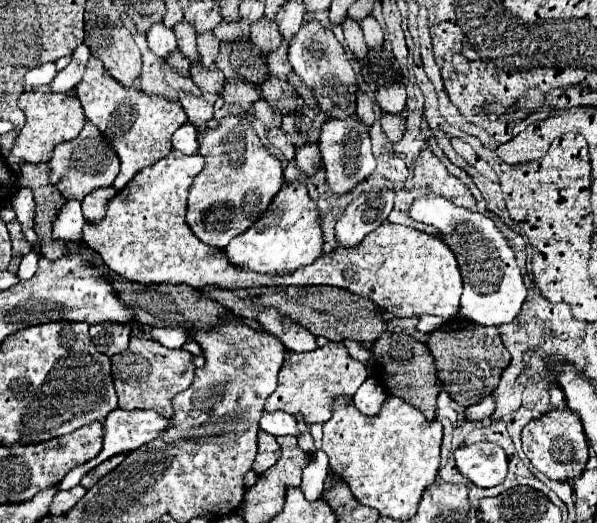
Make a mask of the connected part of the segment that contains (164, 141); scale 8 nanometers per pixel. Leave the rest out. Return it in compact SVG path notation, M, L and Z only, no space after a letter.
M95 57L89 59L87 71L81 83L75 87L77 97L83 105L85 117L107 137L115 149L121 171L113 181L113 189L121 191L141 169L157 163L171 151L171 135L185 123L181 103L167 103L161 97L147 97L135 87L123 89L111 75L105 73L103 63Z

